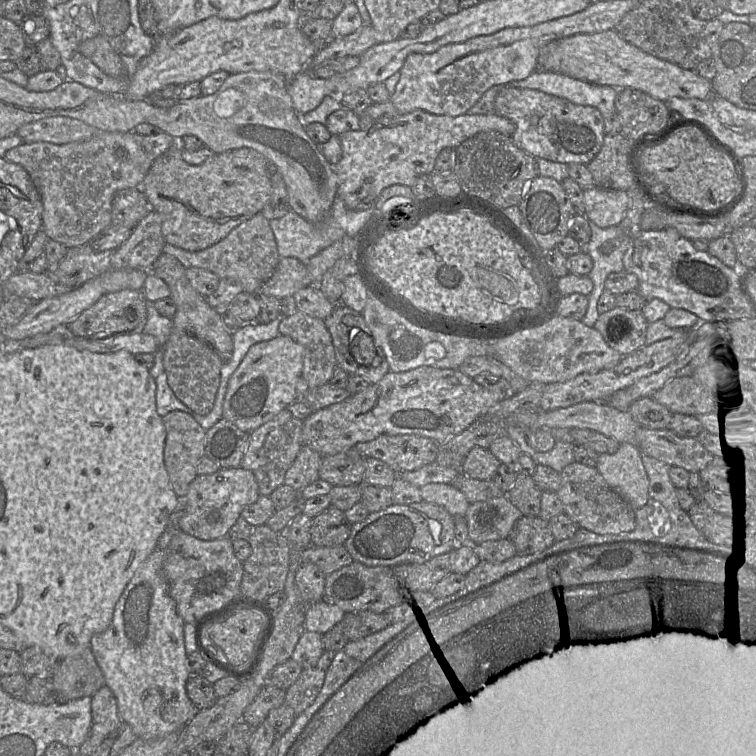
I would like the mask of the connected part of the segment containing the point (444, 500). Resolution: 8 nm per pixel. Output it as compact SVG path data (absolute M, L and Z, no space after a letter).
M429 483L420 489L423 501L442 506L452 517L465 517L471 504L454 484Z

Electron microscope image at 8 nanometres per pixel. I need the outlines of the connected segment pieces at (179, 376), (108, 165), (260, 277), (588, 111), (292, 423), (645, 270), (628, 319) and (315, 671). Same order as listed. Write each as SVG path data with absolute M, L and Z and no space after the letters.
M175 328L162 347L167 382L175 396L195 413L208 414L213 408L220 386L223 361L218 353L206 342Z
M164 131L155 135L131 132L98 132L83 142L57 145L48 142L25 143L7 151L4 158L21 165L37 188L42 204L42 229L48 238L68 249L83 246L112 224L111 209L115 193L127 188L140 188L154 160L177 144L177 140Z
M260 212L245 220L216 244L200 251L188 251L165 243L163 253L178 259L186 268L197 267L209 270L221 278L238 280L243 291L258 294L261 286L273 275L280 256L269 220Z
M505 86L495 98L494 108L496 114L515 124L511 136L514 144L535 159L587 165L604 141L604 117L595 107L577 105L534 89Z
M284 409L251 432L250 442L240 466L253 472L260 495L270 496L276 488L284 484L286 472L304 444L302 427L303 421L297 419L289 409Z
M675 229L637 230L630 237L622 262L626 272L637 276L637 291L646 301L660 299L671 308L695 314L701 322L714 323L713 326L755 317L740 285L742 270L730 269L707 251L697 249Z
M615 306L599 315L594 329L600 332L610 347L627 356L646 345L647 325L641 311Z
M305 668L298 679L285 690L285 704L296 714L302 713L319 694L326 677L326 671L318 668Z

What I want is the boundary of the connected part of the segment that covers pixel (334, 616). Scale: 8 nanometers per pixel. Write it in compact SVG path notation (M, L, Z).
M320 600L306 607L304 631L325 634L335 626L339 626L346 612L336 605Z

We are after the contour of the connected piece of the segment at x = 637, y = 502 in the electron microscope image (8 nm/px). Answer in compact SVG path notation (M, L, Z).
M621 443L613 454L599 454L596 468L634 510L648 501L649 478L636 444Z

